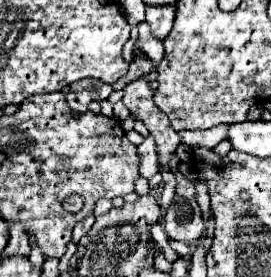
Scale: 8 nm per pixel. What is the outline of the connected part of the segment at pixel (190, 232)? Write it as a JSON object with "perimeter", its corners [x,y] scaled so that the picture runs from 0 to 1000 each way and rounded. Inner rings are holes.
{"perimeter":[[[649,614],[649,700],[605,780],[613,852],[679,881],[716,881],[753,845],[753,794],[723,729],[716,657]]]}

